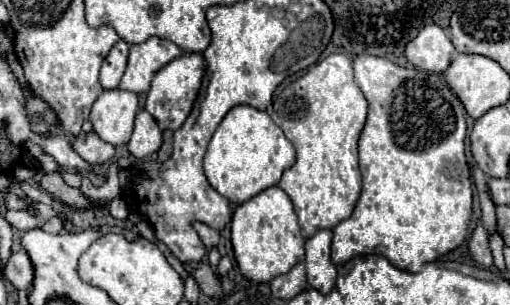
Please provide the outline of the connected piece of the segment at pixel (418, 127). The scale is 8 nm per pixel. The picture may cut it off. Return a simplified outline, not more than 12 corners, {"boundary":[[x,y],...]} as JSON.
{"boundary":[[373,55],[363,191],[331,259],[397,269],[457,249],[473,185],[465,107]]}

